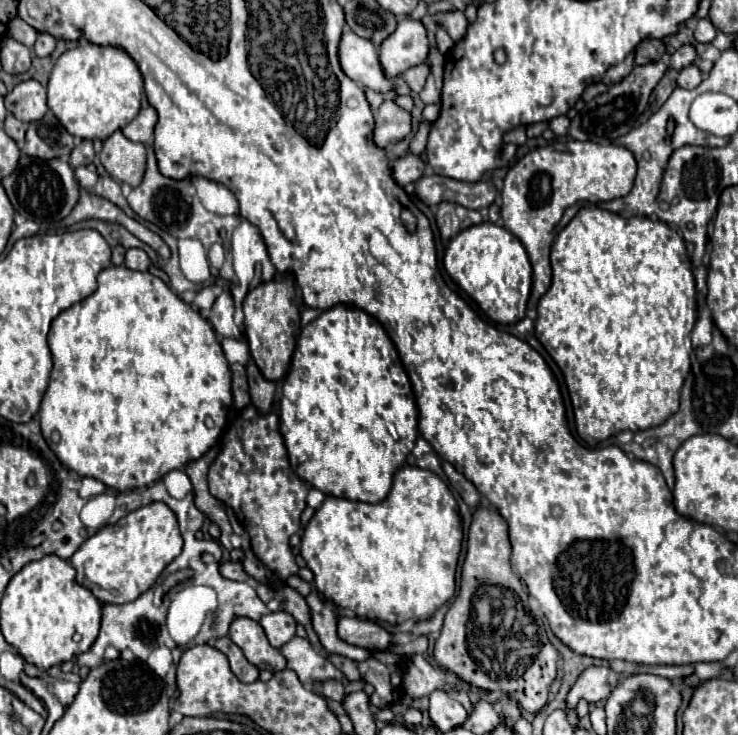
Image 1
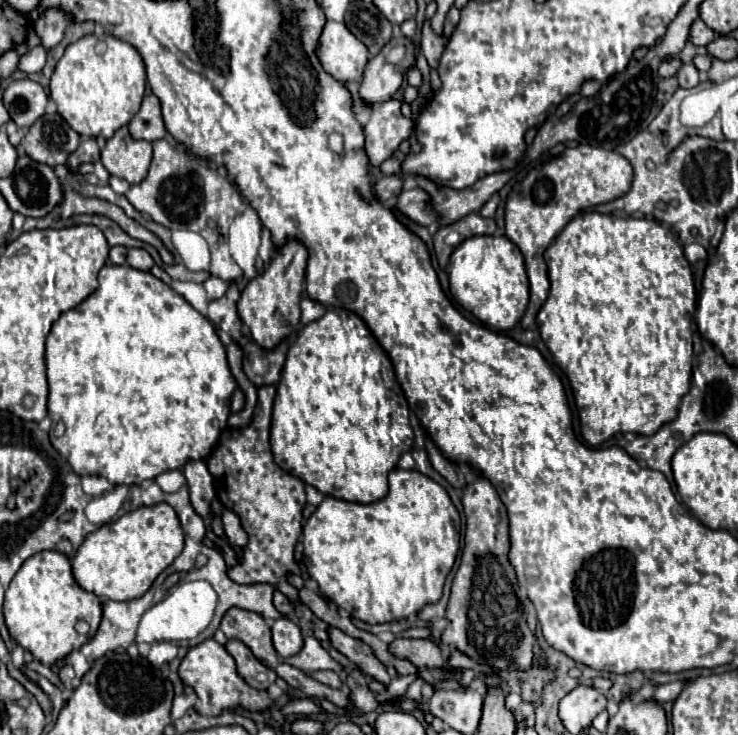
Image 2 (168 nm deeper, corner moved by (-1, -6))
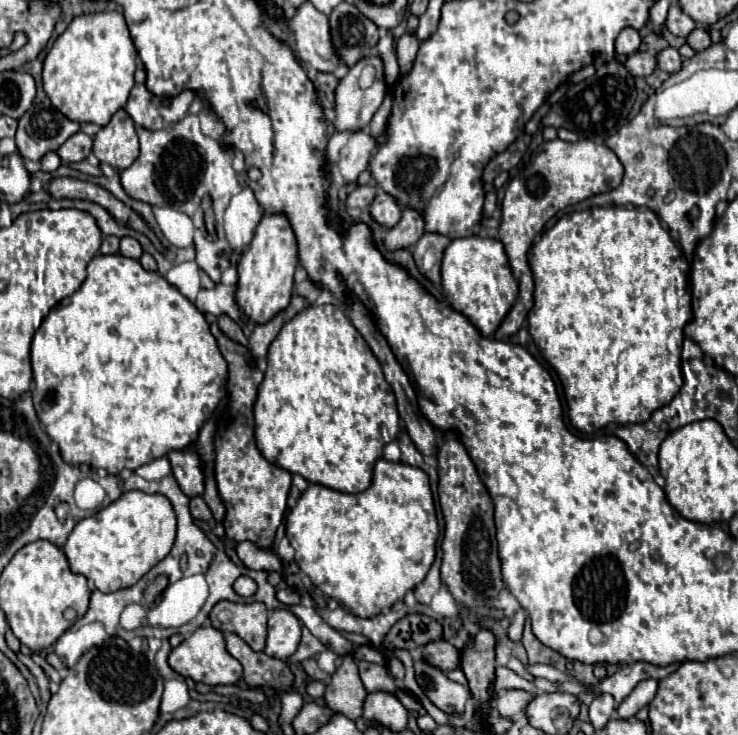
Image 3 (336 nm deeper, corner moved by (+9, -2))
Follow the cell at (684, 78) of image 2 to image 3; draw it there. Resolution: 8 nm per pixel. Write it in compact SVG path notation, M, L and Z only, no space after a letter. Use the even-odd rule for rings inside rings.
M674 47L662 49L662 51L656 55L656 61L658 61L658 69L662 69L662 71L666 71L666 73L676 73L676 71L682 67L680 53L678 53Z

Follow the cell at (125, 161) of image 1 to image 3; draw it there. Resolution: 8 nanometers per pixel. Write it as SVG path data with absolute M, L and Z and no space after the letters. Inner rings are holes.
M120 109L112 115L110 123L94 135L94 155L100 163L108 163L122 171L138 157L138 135L130 115Z

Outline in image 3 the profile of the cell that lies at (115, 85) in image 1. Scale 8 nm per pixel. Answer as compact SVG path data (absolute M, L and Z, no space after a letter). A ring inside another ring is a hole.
M122 9L78 15L54 41L44 59L44 91L52 105L68 119L104 127L128 101L134 87L136 57L138 53L124 23Z

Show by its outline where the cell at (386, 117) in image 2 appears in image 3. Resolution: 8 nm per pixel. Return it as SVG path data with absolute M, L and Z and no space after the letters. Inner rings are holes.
M366 129L350 135L348 143L340 149L340 157L336 163L344 177L344 183L354 183L358 175L368 169L368 159L372 151L374 151L374 139L368 135Z

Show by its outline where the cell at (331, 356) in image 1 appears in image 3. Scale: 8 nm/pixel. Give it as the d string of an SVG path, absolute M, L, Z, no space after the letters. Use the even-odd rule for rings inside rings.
M308 305L306 309L296 313L288 323L284 323L284 327L280 329L278 337L270 343L266 359L268 359L268 367L266 367L266 373L264 373L264 381L262 381L260 389L258 389L258 399L254 403L256 445L258 445L260 453L270 463L274 463L274 465L278 465L278 467L282 467L282 469L286 469L290 473L302 475L310 483L320 483L320 485L326 485L326 487L342 491L342 493L366 491L370 487L370 481L372 481L374 463L382 457L384 445L388 445L390 441L394 441L398 437L400 417L398 417L398 409L396 409L396 399L392 395L392 387L386 383L378 359L372 355L368 343L358 333L358 329L352 325L352 321L346 317L346 313L340 307L336 307L336 305Z

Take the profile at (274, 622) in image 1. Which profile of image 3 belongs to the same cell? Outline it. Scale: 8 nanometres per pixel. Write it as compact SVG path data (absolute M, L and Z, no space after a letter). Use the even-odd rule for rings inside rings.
M288 607L274 609L268 619L268 639L264 653L276 659L288 659L296 651L300 635L302 629L298 617Z

